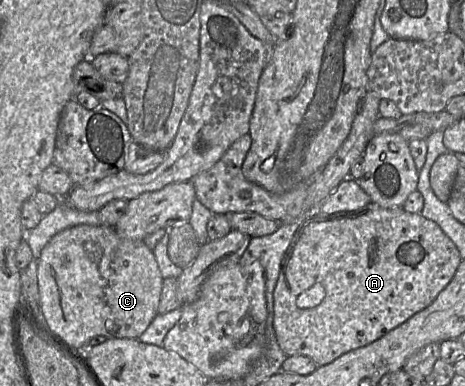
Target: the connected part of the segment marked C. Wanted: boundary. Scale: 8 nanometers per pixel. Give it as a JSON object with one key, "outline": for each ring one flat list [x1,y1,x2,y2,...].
{"outline":[[78,225,65,229,51,238,51,240,43,248,38,261,38,289,41,313,43,321,47,326,66,342,85,349,86,343,93,337,103,335,107,338,131,338,139,339,142,333,148,328,154,317,158,314,158,306,160,303,163,276,158,267,154,251,150,250,144,240,131,240,118,234,114,227,100,225]]}

